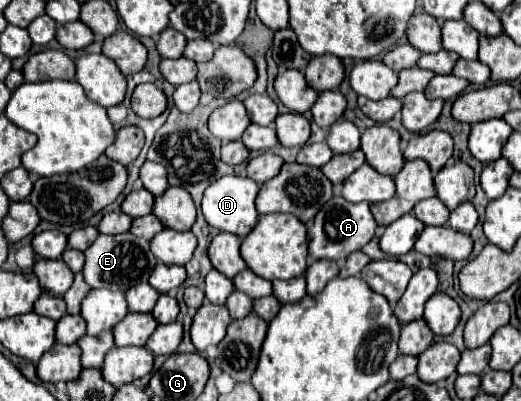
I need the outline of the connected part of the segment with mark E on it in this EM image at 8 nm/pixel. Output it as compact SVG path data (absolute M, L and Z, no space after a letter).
M123 232L115 236L99 234L97 240L85 250L83 276L91 288L109 288L109 290L127 292L131 286L147 282L155 264L157 264L157 258L149 250L147 240L135 238L131 232Z

